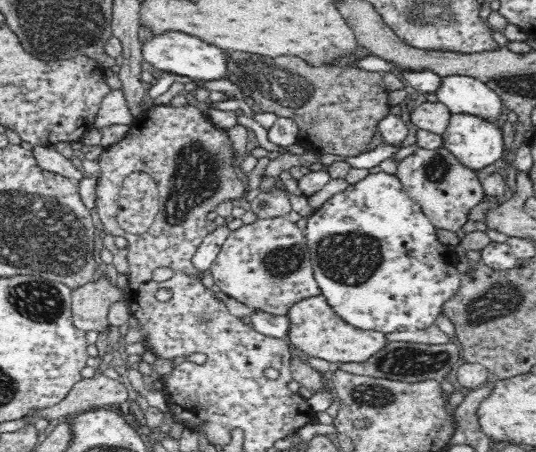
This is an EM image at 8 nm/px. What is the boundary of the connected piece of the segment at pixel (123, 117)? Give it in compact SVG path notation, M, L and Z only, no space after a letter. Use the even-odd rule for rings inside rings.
M110 89L101 103L92 126L98 130L105 125L111 125L111 123L122 123L129 126L134 119L130 109L123 89Z

